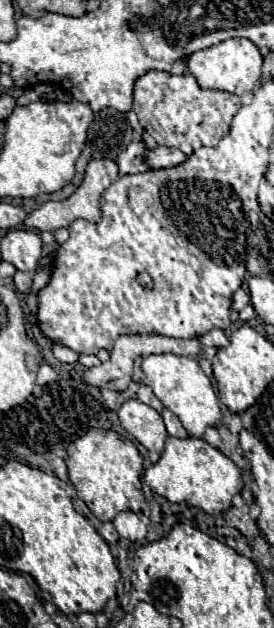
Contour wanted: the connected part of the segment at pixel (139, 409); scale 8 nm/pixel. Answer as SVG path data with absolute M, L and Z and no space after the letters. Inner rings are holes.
M130 399L118 409L118 419L120 425L148 451L164 451L168 433L162 423L162 417L152 407L140 403L138 399Z

